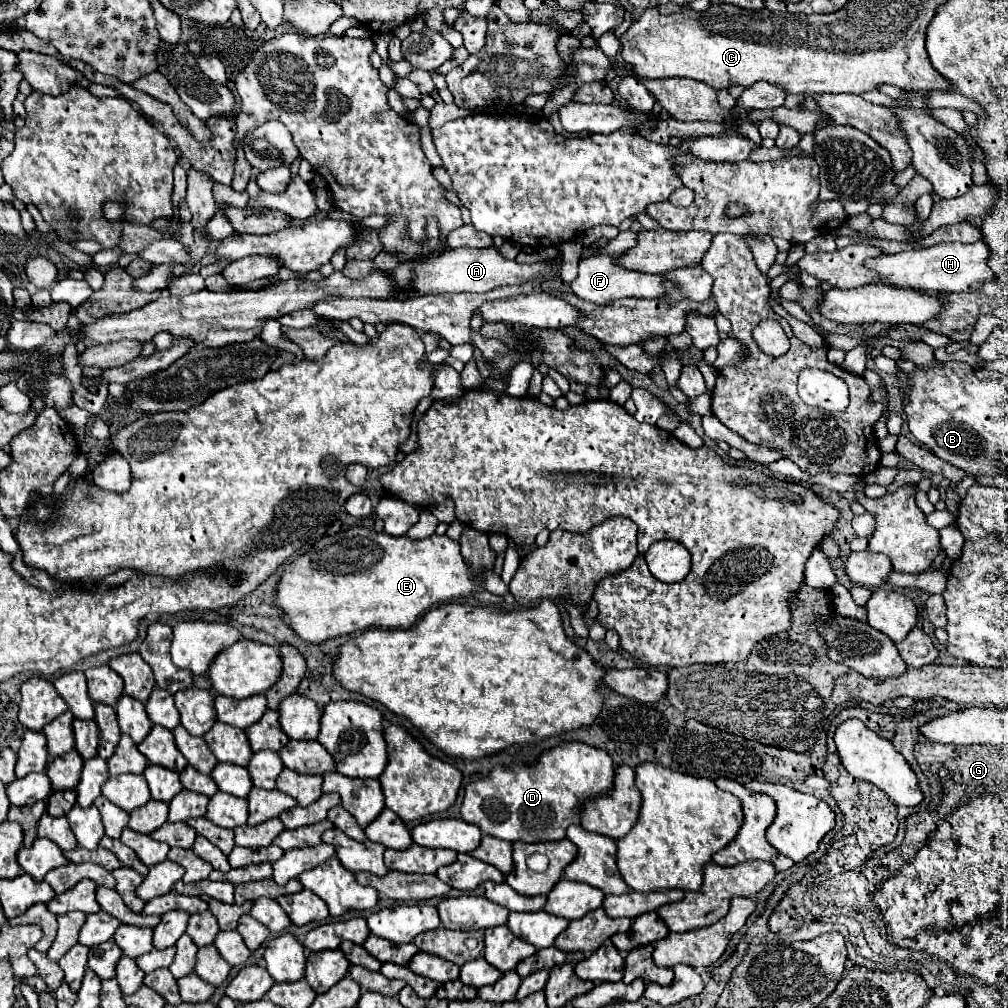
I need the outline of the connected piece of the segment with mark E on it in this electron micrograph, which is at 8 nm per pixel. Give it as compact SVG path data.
M347 528L335 536L325 536L321 542L313 544L313 548L301 556L297 556L291 564L287 564L279 584L277 584L277 602L275 606L283 610L285 622L289 628L311 644L321 644L335 636L347 636L353 632L363 632L371 626L375 628L411 628L425 610L431 606L467 596L473 592L493 592L507 594L509 588L493 570L485 572L483 584L473 582L465 560L461 556L458 541L449 536L429 536L423 540L411 540L409 536L389 536L385 532L375 532L367 528Z

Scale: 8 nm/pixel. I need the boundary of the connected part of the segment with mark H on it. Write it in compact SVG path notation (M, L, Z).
M983 240L975 244L937 244L919 250L907 250L899 254L881 254L865 260L865 268L875 270L881 282L895 288L913 288L921 292L969 292L977 290L981 282L993 278L993 270L987 266L989 248Z

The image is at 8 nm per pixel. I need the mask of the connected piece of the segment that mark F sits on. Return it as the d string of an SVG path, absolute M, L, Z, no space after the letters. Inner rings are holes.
M597 254L591 258L583 258L579 262L579 276L571 282L573 294L587 302L597 302L597 304L609 304L619 298L659 298L669 290L673 284L667 282L659 274L643 274L643 272L633 272L625 270L621 266L615 266L615 256L609 254Z

